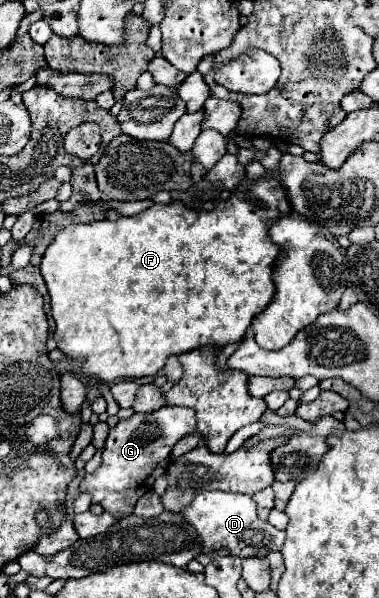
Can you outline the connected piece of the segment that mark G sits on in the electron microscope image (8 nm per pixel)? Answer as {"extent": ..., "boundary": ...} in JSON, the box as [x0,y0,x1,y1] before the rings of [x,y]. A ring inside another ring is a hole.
{"extent":[80,405,194,517],"boundary":[[[164,405],[152,413],[134,413],[130,419],[118,421],[118,425],[110,429],[110,435],[106,439],[106,447],[102,451],[102,465],[96,469],[96,473],[82,479],[80,489],[88,491],[92,495],[92,503],[100,503],[106,513],[114,517],[130,515],[136,501],[152,489],[156,477],[166,473],[172,447],[194,429],[194,411],[174,405]]]}

